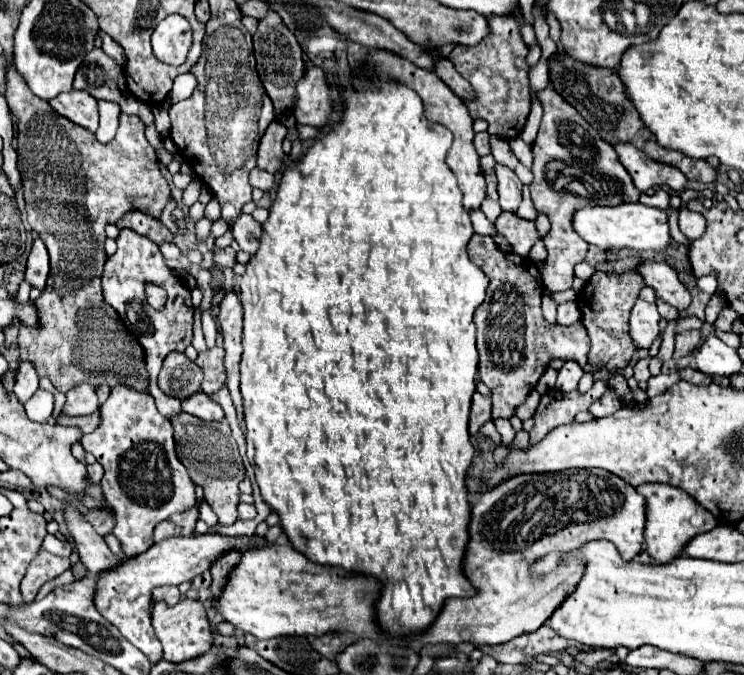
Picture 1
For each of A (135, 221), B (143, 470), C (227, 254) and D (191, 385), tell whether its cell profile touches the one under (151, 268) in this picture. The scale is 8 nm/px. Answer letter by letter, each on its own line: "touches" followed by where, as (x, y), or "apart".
A: touches (139, 233)
B: touches (156, 407)
C: apart
D: touches (159, 372)

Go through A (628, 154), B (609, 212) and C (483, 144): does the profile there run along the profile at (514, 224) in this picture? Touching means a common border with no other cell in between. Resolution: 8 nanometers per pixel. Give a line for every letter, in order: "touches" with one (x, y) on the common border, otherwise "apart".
A: apart
B: apart
C: apart

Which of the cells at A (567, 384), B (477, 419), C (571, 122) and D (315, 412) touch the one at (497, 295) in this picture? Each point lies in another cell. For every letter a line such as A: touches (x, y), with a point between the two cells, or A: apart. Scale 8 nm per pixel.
A: touches (575, 362)
B: touches (491, 409)
C: touches (542, 282)
D: touches (481, 302)

